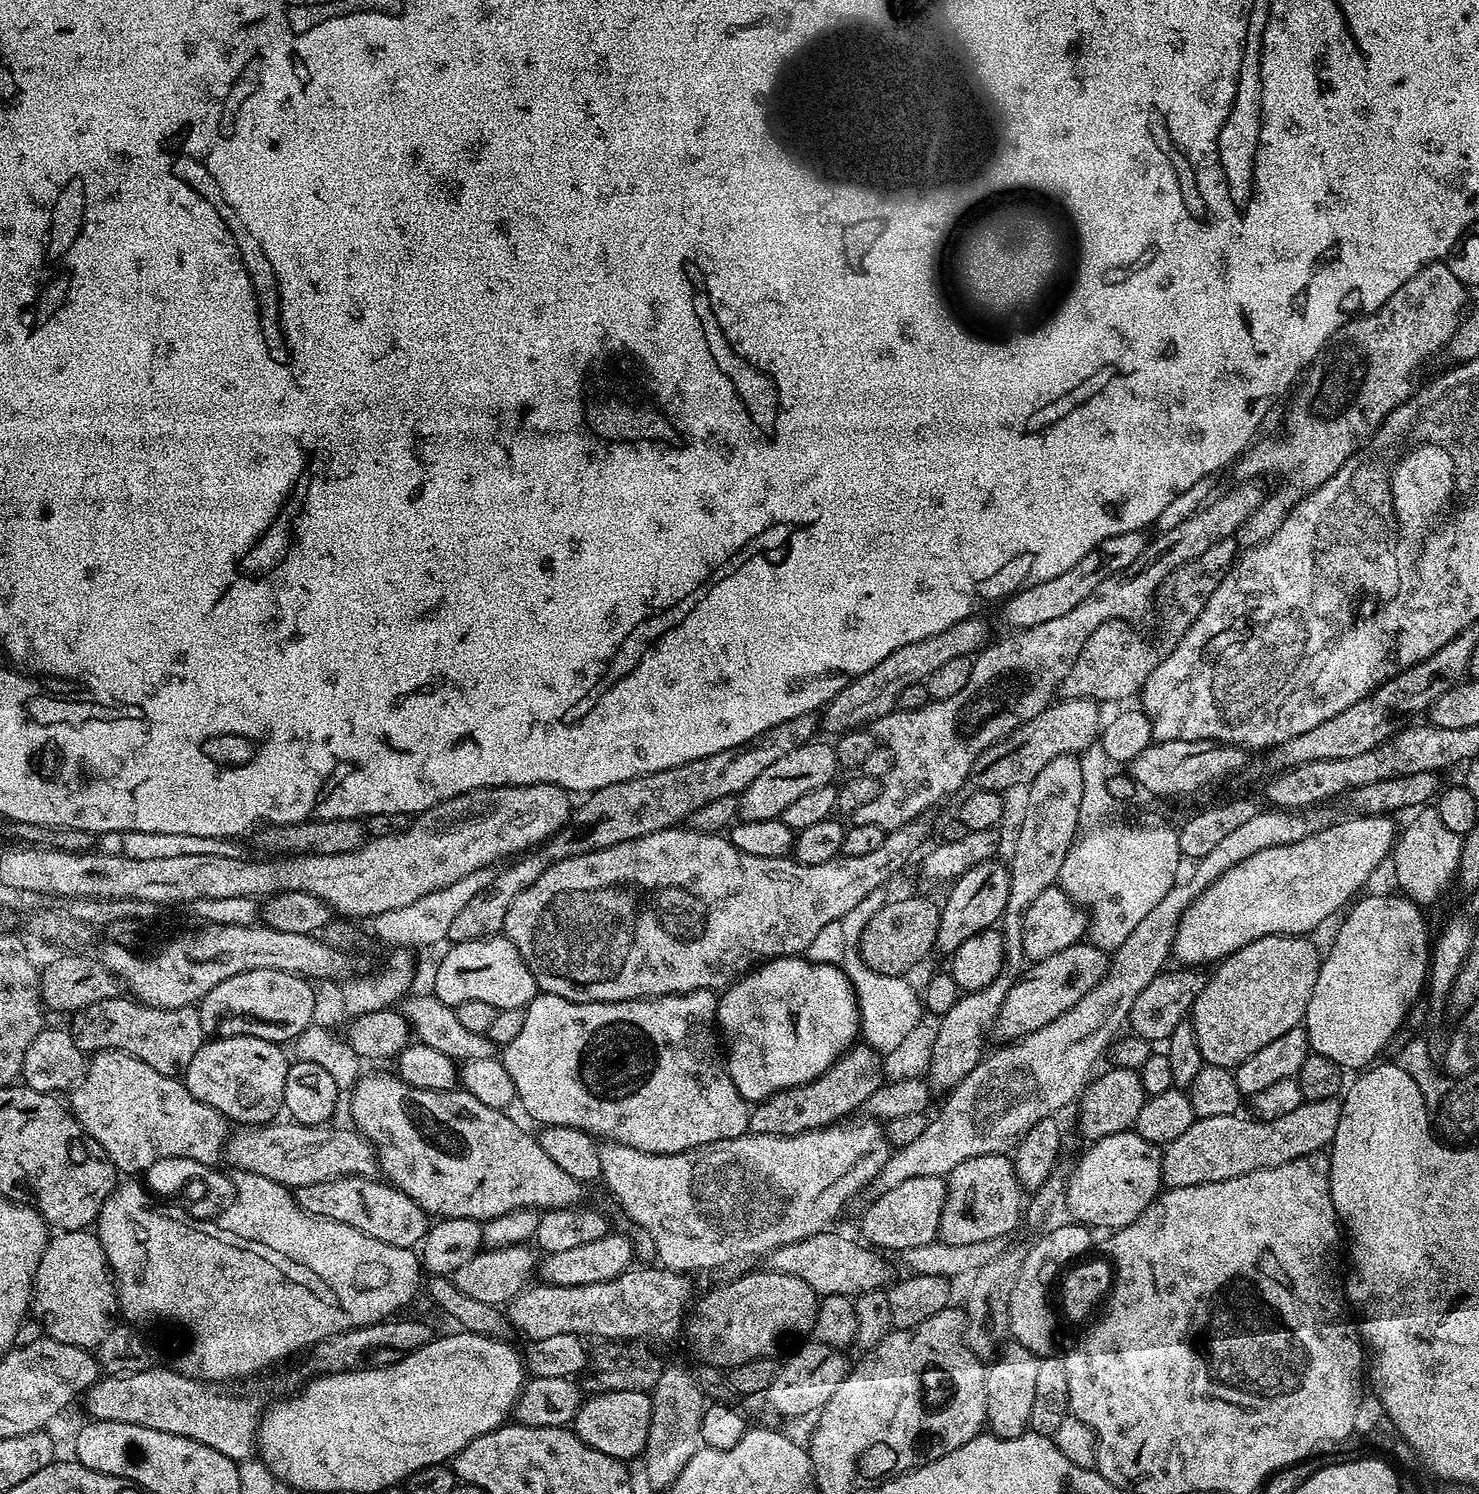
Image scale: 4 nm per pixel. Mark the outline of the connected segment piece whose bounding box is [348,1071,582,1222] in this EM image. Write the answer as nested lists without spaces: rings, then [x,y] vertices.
[[[372,1072],[361,1075],[356,1085],[350,1090],[352,1101],[349,1102],[348,1108],[352,1111],[351,1123],[361,1136],[365,1136],[376,1149],[376,1158],[379,1167],[382,1169],[383,1179],[392,1187],[402,1190],[406,1194],[410,1194],[410,1198],[414,1198],[424,1211],[429,1214],[435,1214],[440,1218],[470,1218],[471,1220],[479,1220],[481,1222],[496,1218],[502,1214],[506,1214],[510,1210],[518,1210],[519,1208],[534,1208],[537,1210],[547,1210],[549,1208],[570,1208],[574,1204],[581,1203],[582,1185],[580,1181],[570,1178],[570,1174],[566,1174],[566,1170],[562,1170],[557,1164],[546,1155],[546,1150],[542,1150],[539,1139],[535,1135],[532,1136],[528,1132],[523,1132],[514,1121],[507,1115],[507,1111],[499,1108],[491,1108],[486,1106],[486,1102],[478,1102],[478,1098],[474,1098],[474,1094],[463,1090],[453,1090],[450,1092],[435,1092],[434,1090],[418,1090],[414,1086],[410,1086],[406,1082],[402,1082],[402,1078],[388,1072]]]

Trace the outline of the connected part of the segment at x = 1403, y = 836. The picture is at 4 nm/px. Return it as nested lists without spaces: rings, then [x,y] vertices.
[[[1425,806],[1415,813],[1408,829],[1399,833],[1390,853],[1390,865],[1396,875],[1396,884],[1401,893],[1421,906],[1432,904],[1448,888],[1448,883],[1457,879],[1460,871],[1460,845],[1462,837],[1454,830],[1442,826],[1435,807]]]

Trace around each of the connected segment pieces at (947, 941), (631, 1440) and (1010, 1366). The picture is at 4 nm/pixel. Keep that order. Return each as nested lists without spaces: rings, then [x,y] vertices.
[[[999,859],[986,860],[966,870],[966,874],[951,881],[948,897],[940,904],[940,921],[936,935],[936,948],[950,954],[966,942],[966,938],[974,938],[983,928],[991,928],[1004,913],[1008,897],[1009,869],[999,864]]]
[[[604,1392],[604,1393],[595,1393],[589,1395],[587,1399],[583,1401],[580,1405],[580,1409],[578,1410],[578,1414],[576,1415],[576,1419],[574,1421],[574,1431],[578,1439],[582,1442],[586,1442],[590,1448],[594,1450],[598,1450],[602,1454],[606,1454],[610,1458],[614,1458],[615,1460],[621,1462],[631,1462],[643,1453],[644,1447],[646,1446],[646,1442],[648,1441],[648,1435],[650,1434],[650,1414],[652,1413],[652,1397],[647,1392]]]
[[[1013,1339],[1000,1345],[999,1352],[986,1368],[986,1428],[991,1435],[1001,1440],[1018,1438],[1029,1431],[1030,1406],[1034,1406],[1037,1375],[1038,1357],[1026,1350],[1026,1346]]]

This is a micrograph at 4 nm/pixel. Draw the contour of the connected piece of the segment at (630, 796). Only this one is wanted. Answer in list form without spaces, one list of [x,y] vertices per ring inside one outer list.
[[[811,712],[798,718],[786,718],[786,722],[770,726],[770,730],[750,738],[750,742],[742,746],[734,746],[730,750],[698,758],[689,764],[674,766],[670,770],[651,772],[626,782],[614,782],[614,786],[606,786],[591,793],[585,799],[588,801],[581,808],[579,805],[569,816],[564,827],[559,828],[535,850],[527,851],[508,862],[513,864],[505,863],[505,868],[501,867],[497,871],[490,886],[478,890],[478,894],[474,894],[470,902],[466,902],[466,907],[454,917],[454,923],[450,925],[448,940],[452,944],[461,944],[487,940],[490,936],[503,933],[510,902],[514,902],[514,898],[526,886],[534,883],[554,862],[618,846],[618,842],[642,838],[658,830],[677,827],[681,822],[687,821],[694,810],[706,806],[706,802],[714,802],[714,798],[739,797],[746,786],[750,786],[750,782],[754,782],[754,778],[758,778],[762,770],[767,770],[774,762],[778,762],[778,758],[786,758],[790,750],[798,750],[798,746],[813,743],[815,736],[812,735],[816,728],[818,732],[817,717]]]

